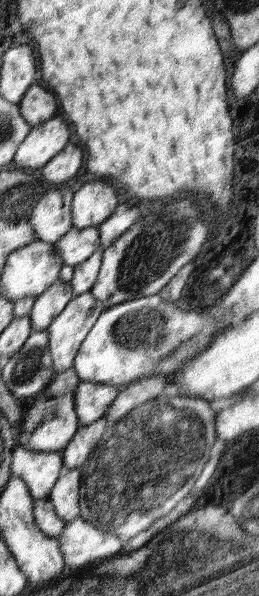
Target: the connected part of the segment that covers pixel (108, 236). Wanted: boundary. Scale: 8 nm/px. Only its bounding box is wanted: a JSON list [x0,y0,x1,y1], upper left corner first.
[98,201,139,250]

